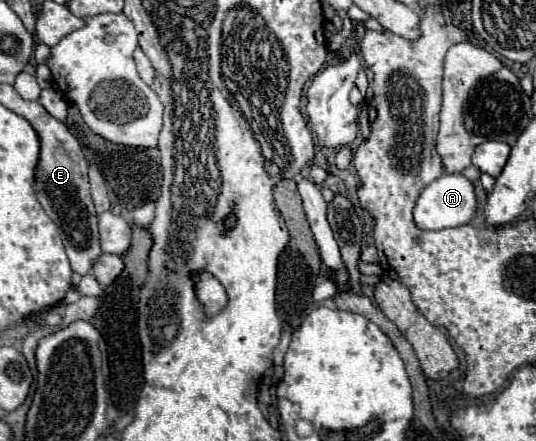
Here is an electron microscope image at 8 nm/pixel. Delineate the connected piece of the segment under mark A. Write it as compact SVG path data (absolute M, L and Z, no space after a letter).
M443 174L435 182L431 182L423 194L419 196L419 202L415 206L415 222L423 230L443 230L443 228L455 228L461 224L467 224L477 214L477 196L475 188L469 178L463 174Z

